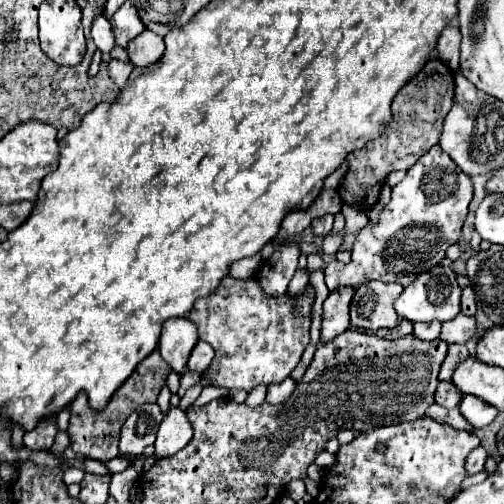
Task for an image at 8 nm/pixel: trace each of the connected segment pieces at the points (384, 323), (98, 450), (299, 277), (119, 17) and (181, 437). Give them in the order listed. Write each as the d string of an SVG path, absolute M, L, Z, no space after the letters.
M380 280L358 286L350 304L350 322L362 330L376 332L378 328L394 328L398 314L394 302L404 288Z
M154 350L150 356L146 356L136 370L130 374L130 378L112 394L104 410L92 410L86 392L80 392L72 402L72 418L70 418L70 442L76 452L82 452L88 458L96 458L100 462L106 462L114 456L118 456L118 440L120 440L120 428L126 422L126 418L132 414L134 406L140 406L142 402L156 402L160 388L166 384L166 376L170 372L170 366L162 360L160 352Z
M298 270L298 272L294 274L290 286L288 286L288 294L286 294L286 296L288 296L290 300L296 300L298 294L302 294L302 292L306 290L306 286L308 286L308 274L306 274L306 270Z
M124 2L116 14L110 18L110 24L112 24L112 30L114 30L114 36L116 36L116 44L126 48L128 42L132 38L136 38L140 32L144 32L144 24L142 20L138 18L138 12L134 10L134 6L130 2Z
M170 406L168 414L164 416L160 428L158 428L158 438L156 438L156 458L166 458L182 450L186 442L190 442L192 430L190 422L184 414L184 410Z

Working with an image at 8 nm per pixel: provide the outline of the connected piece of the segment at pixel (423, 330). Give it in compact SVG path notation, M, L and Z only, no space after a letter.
M438 320L428 322L428 324L414 324L414 334L422 340L434 340L440 336L440 326L442 326L442 322L438 322Z

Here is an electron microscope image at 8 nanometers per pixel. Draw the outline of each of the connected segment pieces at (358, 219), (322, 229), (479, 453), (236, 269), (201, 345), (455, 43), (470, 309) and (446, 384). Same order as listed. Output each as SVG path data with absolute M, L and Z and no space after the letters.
M344 204L344 206L342 206L342 214L346 216L344 234L358 234L358 230L362 230L362 228L368 224L368 216L366 216L366 212L360 210L358 206Z
M322 216L322 218L316 218L310 228L316 236L328 236L332 230L332 222L334 222L334 216Z
M482 446L474 448L466 460L466 470L468 474L476 474L480 470L484 470L484 462L486 462L486 450Z
M260 254L250 256L250 258L244 258L244 260L238 260L238 262L234 262L234 264L230 266L228 276L240 278L240 280L252 278L252 276L256 276L258 270L260 270L260 262L262 262L262 260L260 260Z
M200 340L200 342L194 346L192 354L190 354L188 370L192 370L192 372L200 372L200 374L202 374L204 370L208 370L212 358L214 358L214 350L212 350L212 346L210 346L208 342L202 342L202 340Z
M446 26L444 32L438 38L436 50L438 50L438 56L452 70L458 70L458 64L460 64L460 30L452 28L452 26Z
M466 286L462 290L462 312L466 316L474 316L476 314L476 300L474 300L474 292L470 286Z
M442 380L442 382L438 384L438 390L436 390L436 394L434 394L434 400L436 400L436 404L440 404L440 406L454 408L454 406L462 400L462 394L458 392L458 388L454 386L452 380Z

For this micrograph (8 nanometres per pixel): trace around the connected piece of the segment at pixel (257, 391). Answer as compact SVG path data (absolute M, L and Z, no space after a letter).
M258 386L258 388L254 388L250 394L248 394L248 398L246 398L246 404L248 406L262 406L264 404L264 396L266 396L266 386Z

